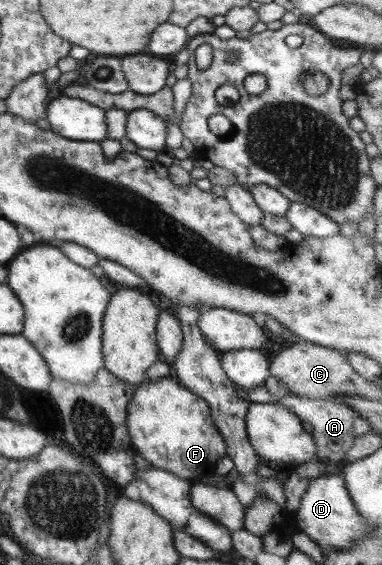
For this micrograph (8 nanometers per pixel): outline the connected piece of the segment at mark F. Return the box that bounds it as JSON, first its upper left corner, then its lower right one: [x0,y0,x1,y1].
[127,377,225,482]

